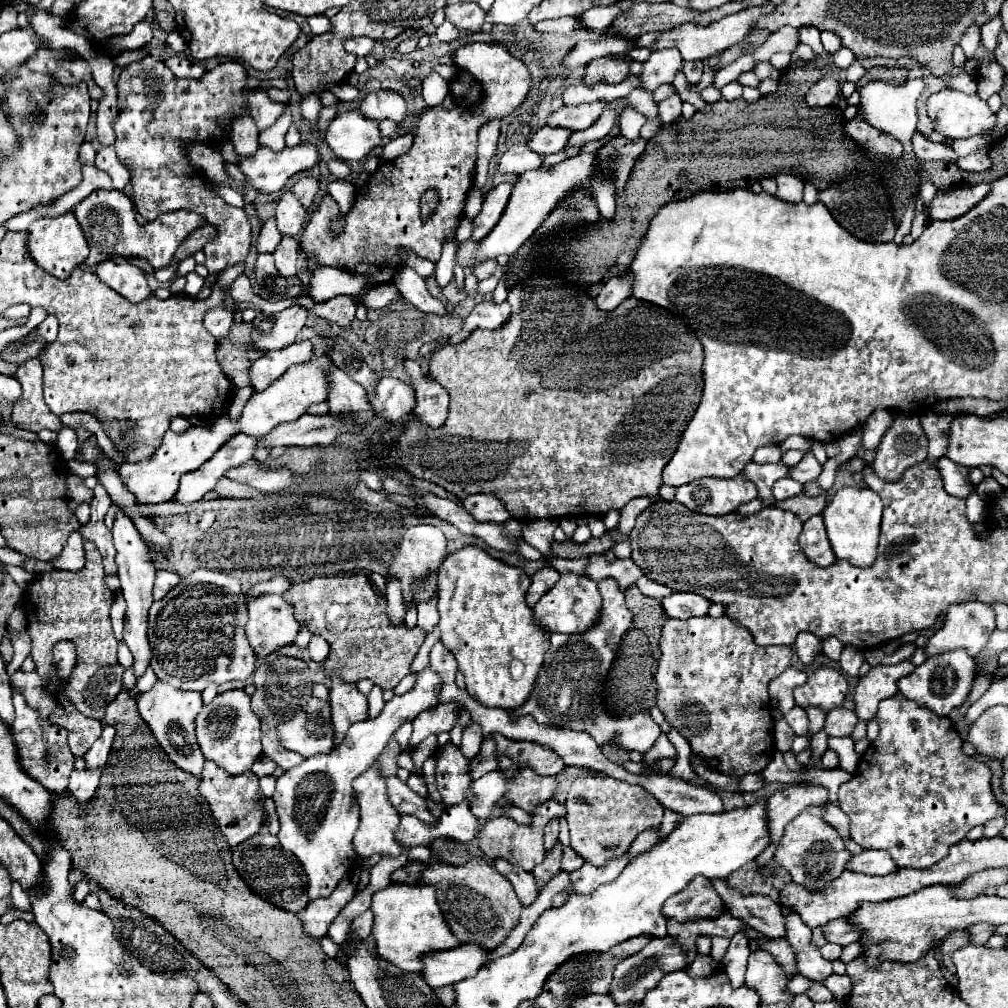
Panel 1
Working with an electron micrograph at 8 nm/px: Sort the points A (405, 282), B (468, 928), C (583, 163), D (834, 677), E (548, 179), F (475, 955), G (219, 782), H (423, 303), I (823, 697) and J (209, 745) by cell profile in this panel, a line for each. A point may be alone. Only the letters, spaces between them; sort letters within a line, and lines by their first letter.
A H
B
C E
D I
F
G
J

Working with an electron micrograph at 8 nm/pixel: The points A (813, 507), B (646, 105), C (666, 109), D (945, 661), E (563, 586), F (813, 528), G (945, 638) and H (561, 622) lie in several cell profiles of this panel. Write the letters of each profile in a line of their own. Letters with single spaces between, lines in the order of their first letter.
A
B
C
D
E H
F
G

